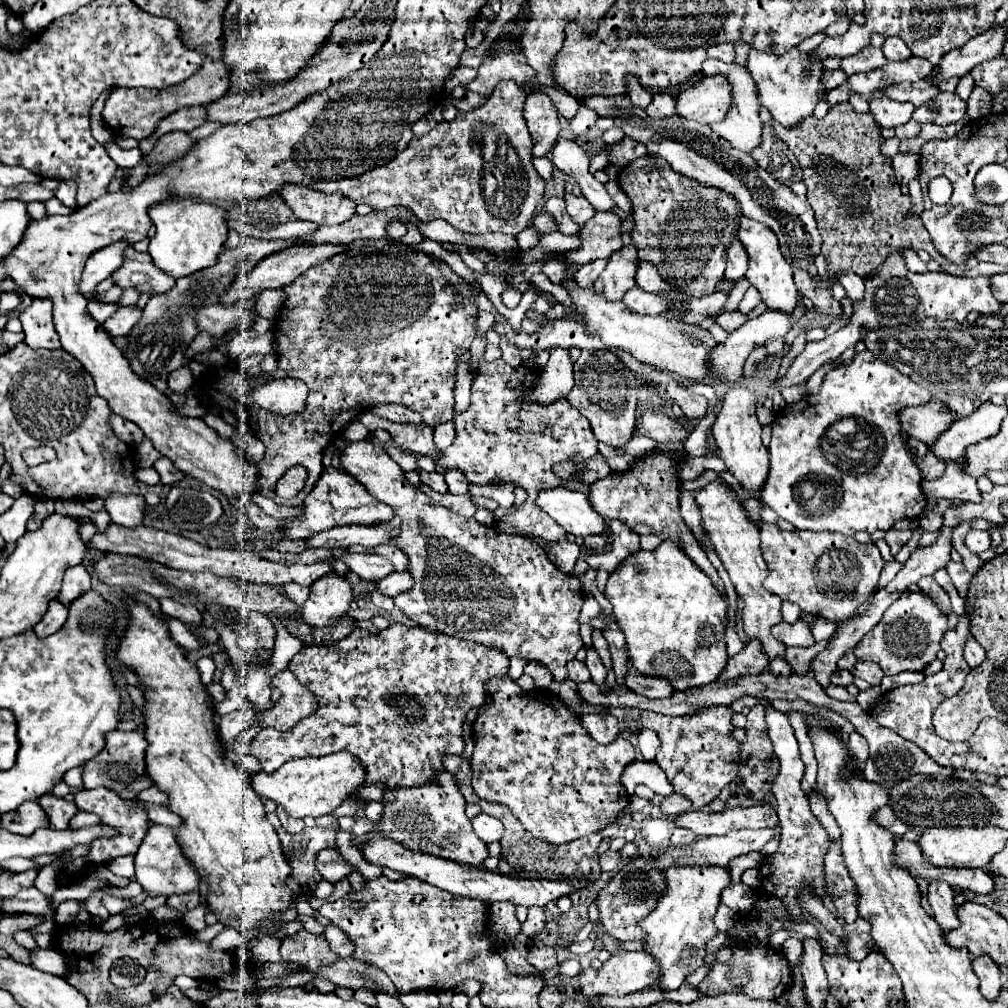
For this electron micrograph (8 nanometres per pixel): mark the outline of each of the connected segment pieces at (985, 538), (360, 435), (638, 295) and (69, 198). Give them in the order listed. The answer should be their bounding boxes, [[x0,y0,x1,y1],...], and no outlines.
[[966,530,990,554],[342,420,368,440],[622,286,666,316],[56,182,78,210]]

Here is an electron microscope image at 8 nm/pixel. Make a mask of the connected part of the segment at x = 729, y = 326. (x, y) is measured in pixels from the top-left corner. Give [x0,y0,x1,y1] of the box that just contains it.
[716,310,748,332]

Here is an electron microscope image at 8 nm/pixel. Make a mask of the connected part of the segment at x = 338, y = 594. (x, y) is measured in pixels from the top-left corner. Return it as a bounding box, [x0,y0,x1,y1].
[302,574,352,628]

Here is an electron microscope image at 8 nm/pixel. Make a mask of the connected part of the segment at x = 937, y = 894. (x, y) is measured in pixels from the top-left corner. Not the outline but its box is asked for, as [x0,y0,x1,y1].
[928,882,960,928]

